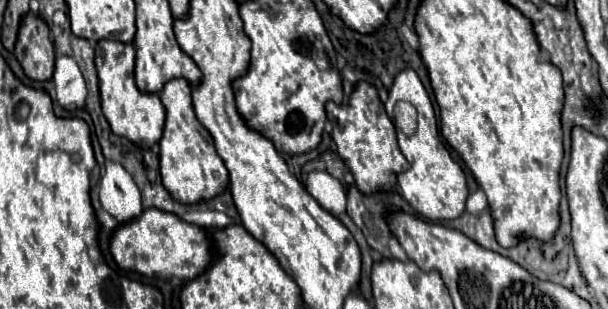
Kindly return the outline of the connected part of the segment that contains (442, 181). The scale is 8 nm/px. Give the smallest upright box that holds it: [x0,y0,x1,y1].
[385,69,469,221]

